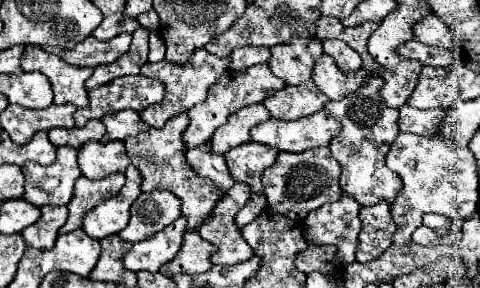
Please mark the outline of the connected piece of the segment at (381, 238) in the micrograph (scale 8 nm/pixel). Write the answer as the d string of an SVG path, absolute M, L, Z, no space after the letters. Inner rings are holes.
M379 201L377 205L361 207L359 217L363 227L359 233L359 249L355 257L361 263L369 263L391 245L397 225L393 225L389 201Z

